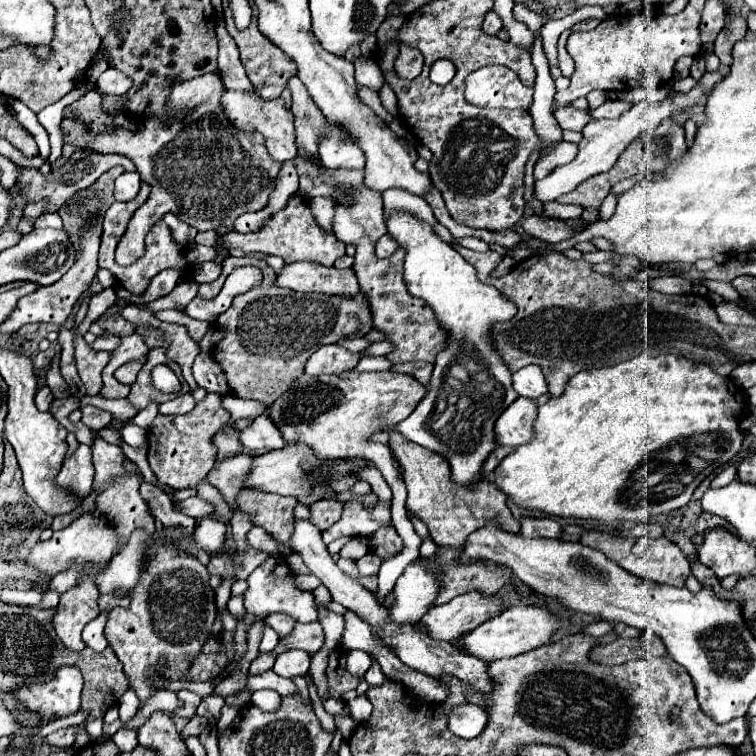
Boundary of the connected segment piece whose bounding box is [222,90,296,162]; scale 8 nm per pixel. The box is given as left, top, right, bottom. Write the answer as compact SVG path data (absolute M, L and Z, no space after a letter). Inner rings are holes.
M226 90L222 96L222 108L226 112L226 116L230 118L230 122L244 130L244 132L260 132L264 136L264 144L268 154L278 160L290 160L296 156L296 144L294 144L294 114L286 108L282 98L274 98L274 100L264 100L264 98L256 98L254 94L246 94L246 92L236 92L236 90Z

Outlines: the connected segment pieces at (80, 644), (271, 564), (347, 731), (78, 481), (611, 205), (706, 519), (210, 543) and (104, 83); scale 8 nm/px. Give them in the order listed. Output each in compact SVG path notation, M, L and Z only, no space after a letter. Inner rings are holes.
M82 578L74 590L66 590L66 594L60 596L60 604L56 606L56 612L52 616L52 626L62 640L64 646L70 650L84 650L86 644L82 640L84 626L94 620L98 610L98 588L94 586L94 578Z
M272 556L248 576L248 592L244 594L244 608L246 612L258 614L258 616L284 612L284 614L290 614L296 622L318 620L318 608L316 608L312 592L302 592L294 588L294 576L290 574L290 568L282 560L272 558Z
M336 716L336 724L340 728L340 732L344 734L344 740L348 740L352 736L352 732L356 730L356 722L346 718L346 716Z
M80 444L72 456L64 458L64 466L56 478L58 486L74 490L78 496L88 496L92 488L94 466L92 466L92 450L86 444Z
M609 194L603 201L599 214L598 221L607 220L614 213L617 204L617 195Z
M702 512L700 520L698 520L698 524L696 524L693 530L695 529L696 533L702 533L702 530L706 530L706 528L714 528L714 526L724 526L726 530L730 530L730 526L728 526L728 522L724 518L709 512Z
M204 518L194 528L192 538L196 542L196 548L218 552L218 550L222 550L224 540L226 540L226 524L212 520L212 518Z
M108 68L98 78L98 88L104 92L114 92L114 94L126 94L130 84L132 84L130 78L116 68Z

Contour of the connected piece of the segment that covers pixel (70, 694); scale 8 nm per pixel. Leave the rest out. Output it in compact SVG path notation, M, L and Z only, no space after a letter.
M62 666L50 682L16 688L16 698L26 710L36 712L44 720L56 720L80 710L82 672L76 666Z

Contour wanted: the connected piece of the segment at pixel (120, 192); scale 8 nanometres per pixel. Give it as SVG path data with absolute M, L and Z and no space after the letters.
M124 172L116 180L116 200L128 202L134 200L140 190L140 174L138 172Z

